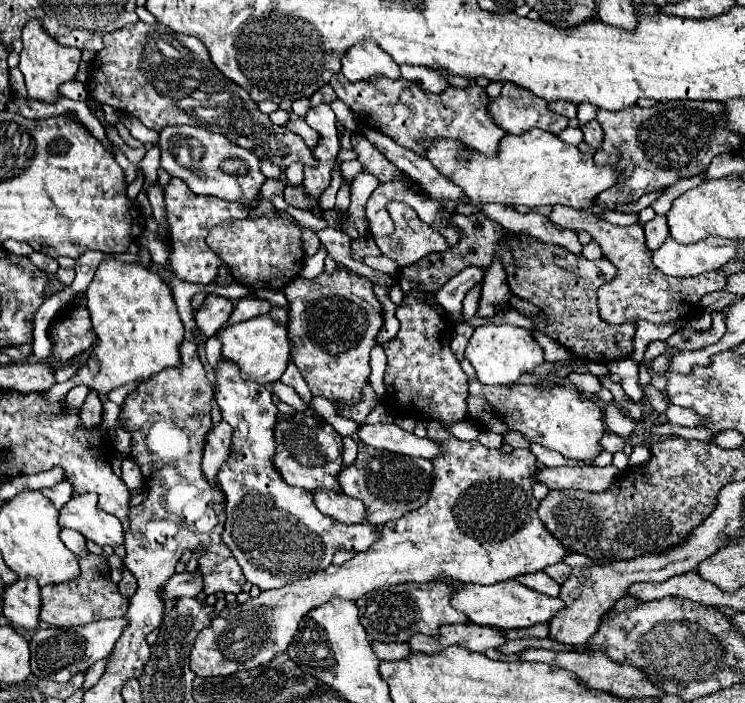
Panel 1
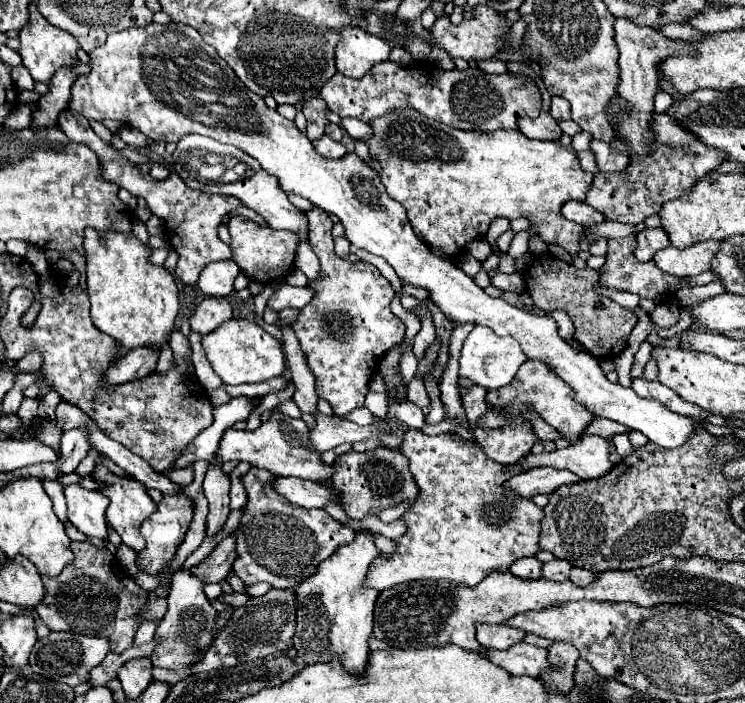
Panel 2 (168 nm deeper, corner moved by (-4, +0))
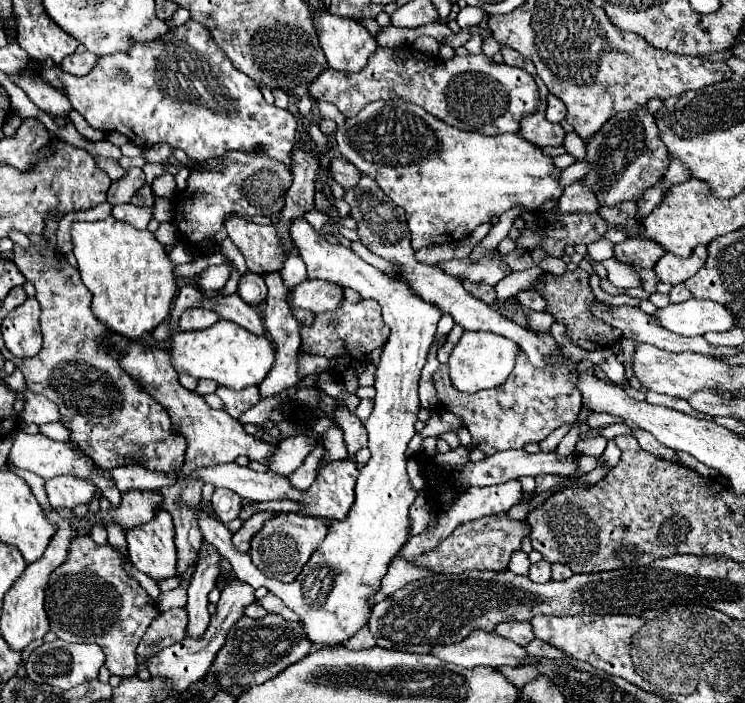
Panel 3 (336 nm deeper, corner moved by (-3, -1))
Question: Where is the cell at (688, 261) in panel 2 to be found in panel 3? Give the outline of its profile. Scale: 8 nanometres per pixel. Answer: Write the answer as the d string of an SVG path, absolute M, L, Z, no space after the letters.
M697 246L693 254L687 258L679 258L671 252L665 252L653 270L657 272L661 282L669 282L675 286L691 278L705 264L705 260L707 260L707 246Z

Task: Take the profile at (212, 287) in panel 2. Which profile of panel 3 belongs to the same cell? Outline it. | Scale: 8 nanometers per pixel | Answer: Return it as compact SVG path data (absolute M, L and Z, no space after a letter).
M219 264L219 266L209 266L203 272L197 274L199 276L199 288L201 290L223 290L227 278L231 276L231 268L227 264Z

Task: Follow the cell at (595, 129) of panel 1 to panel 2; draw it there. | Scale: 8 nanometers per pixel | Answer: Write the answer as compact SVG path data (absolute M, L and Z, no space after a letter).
M592 141L590 143L590 149L596 155L596 163L598 163L598 169L600 171L604 171L604 173L620 173L620 175L628 173L630 159L624 153L612 153L610 143Z

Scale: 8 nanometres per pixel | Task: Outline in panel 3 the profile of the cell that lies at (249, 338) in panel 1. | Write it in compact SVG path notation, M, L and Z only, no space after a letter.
M219 320L207 330L177 332L171 338L171 358L177 372L187 372L199 380L209 378L231 390L243 390L265 380L275 362L275 348L267 336L255 336L233 322Z

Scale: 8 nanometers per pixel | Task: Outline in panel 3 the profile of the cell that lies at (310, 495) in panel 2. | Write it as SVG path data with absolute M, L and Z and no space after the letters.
M235 462L201 468L195 472L203 482L213 484L215 488L229 488L237 492L243 500L261 502L261 500L293 500L299 502L303 498L303 490L297 490L287 476L277 474L261 474L247 466L239 466Z

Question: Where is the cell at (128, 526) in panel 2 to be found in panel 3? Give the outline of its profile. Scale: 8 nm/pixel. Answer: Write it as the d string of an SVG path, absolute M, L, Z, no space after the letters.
M159 510L159 514L155 514L155 518L151 522L145 522L143 526L135 526L135 530L127 530L125 538L129 544L131 564L137 570L145 572L153 580L175 576L177 554L175 554L175 544L173 544L173 520L171 520L169 512Z

